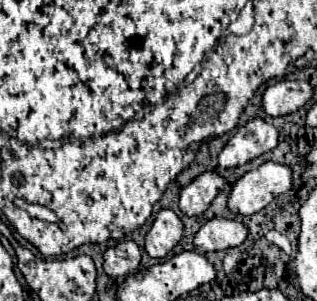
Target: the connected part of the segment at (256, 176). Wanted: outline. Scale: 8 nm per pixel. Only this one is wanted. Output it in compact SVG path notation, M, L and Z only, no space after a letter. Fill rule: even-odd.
M267 161L261 167L239 177L229 193L227 209L239 215L253 215L273 201L273 197L291 189L291 169Z

